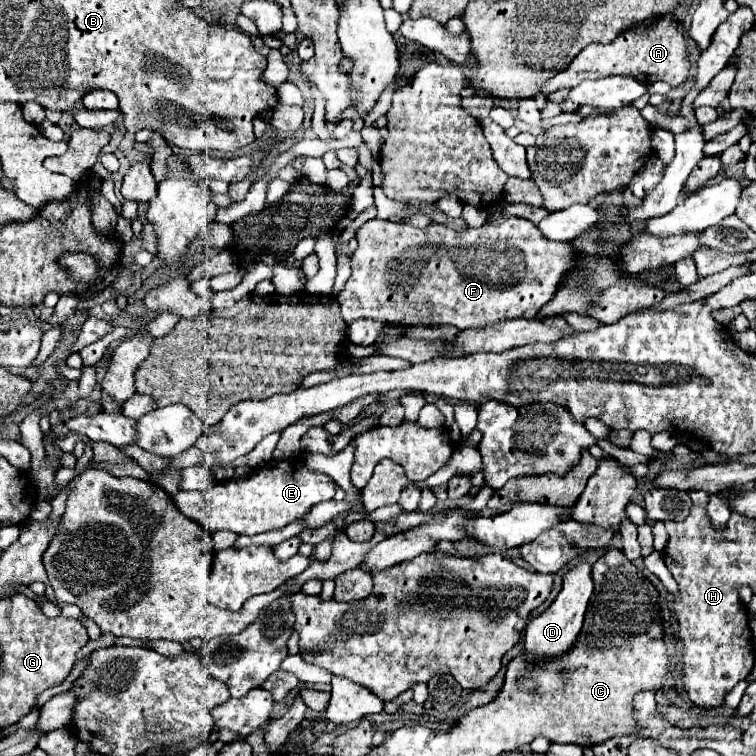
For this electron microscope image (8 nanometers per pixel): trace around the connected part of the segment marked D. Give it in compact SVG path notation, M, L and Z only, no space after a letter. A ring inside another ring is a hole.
M581 560L563 576L563 586L561 586L557 598L553 600L553 604L545 612L541 612L537 618L529 620L529 624L525 628L525 652L529 656L535 656L537 660L543 660L549 656L559 656L559 654L567 652L573 646L573 642L583 626L583 616L589 606L591 594L593 594L591 564L587 560Z

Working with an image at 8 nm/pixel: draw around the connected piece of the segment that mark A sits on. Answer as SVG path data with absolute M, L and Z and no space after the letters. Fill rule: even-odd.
M665 14L661 18L655 16L651 20L645 20L637 28L621 32L609 44L589 44L579 52L579 56L575 56L575 60L563 72L559 72L559 76L547 82L541 88L541 92L551 94L559 88L575 88L583 80L597 80L609 74L629 74L645 84L663 80L675 88L689 78L689 72L691 72L691 60L687 50L687 32L675 16Z

